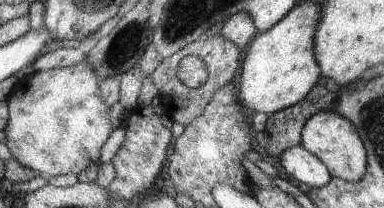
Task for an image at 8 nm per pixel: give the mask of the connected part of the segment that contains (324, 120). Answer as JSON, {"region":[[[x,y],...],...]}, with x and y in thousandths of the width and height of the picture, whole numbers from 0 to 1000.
{"region":[[[833,534],[792,591],[781,707],[792,707],[818,755],[828,755],[854,803],[854,832],[865,851],[896,861],[906,880],[938,870],[958,813],[958,726],[948,716],[948,688],[938,678],[938,639],[906,572],[865,534]]]}

